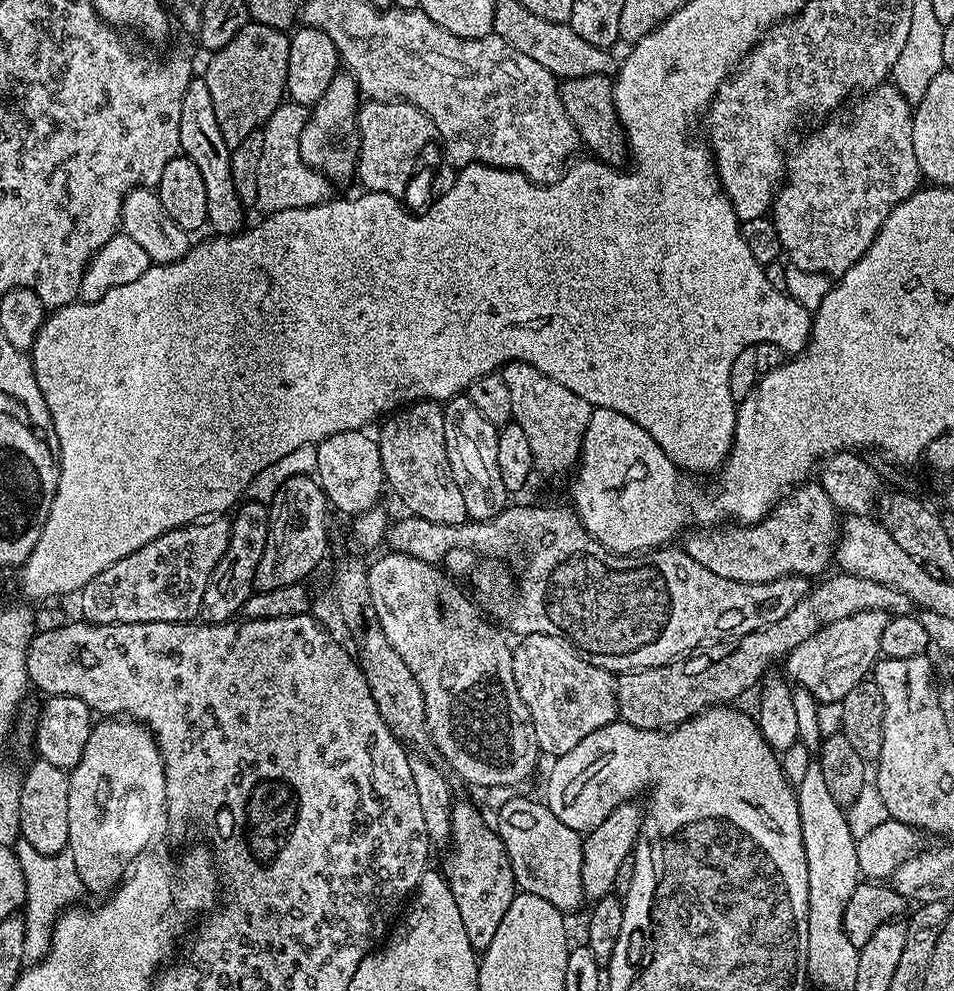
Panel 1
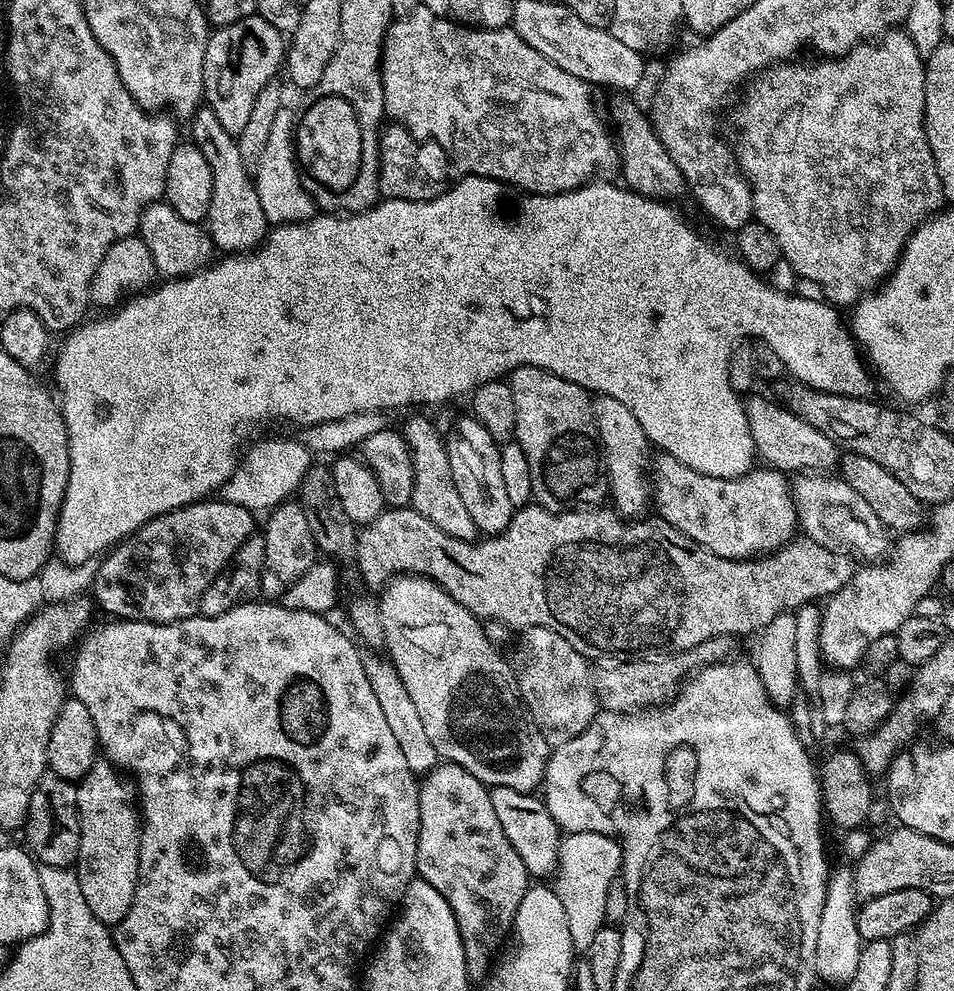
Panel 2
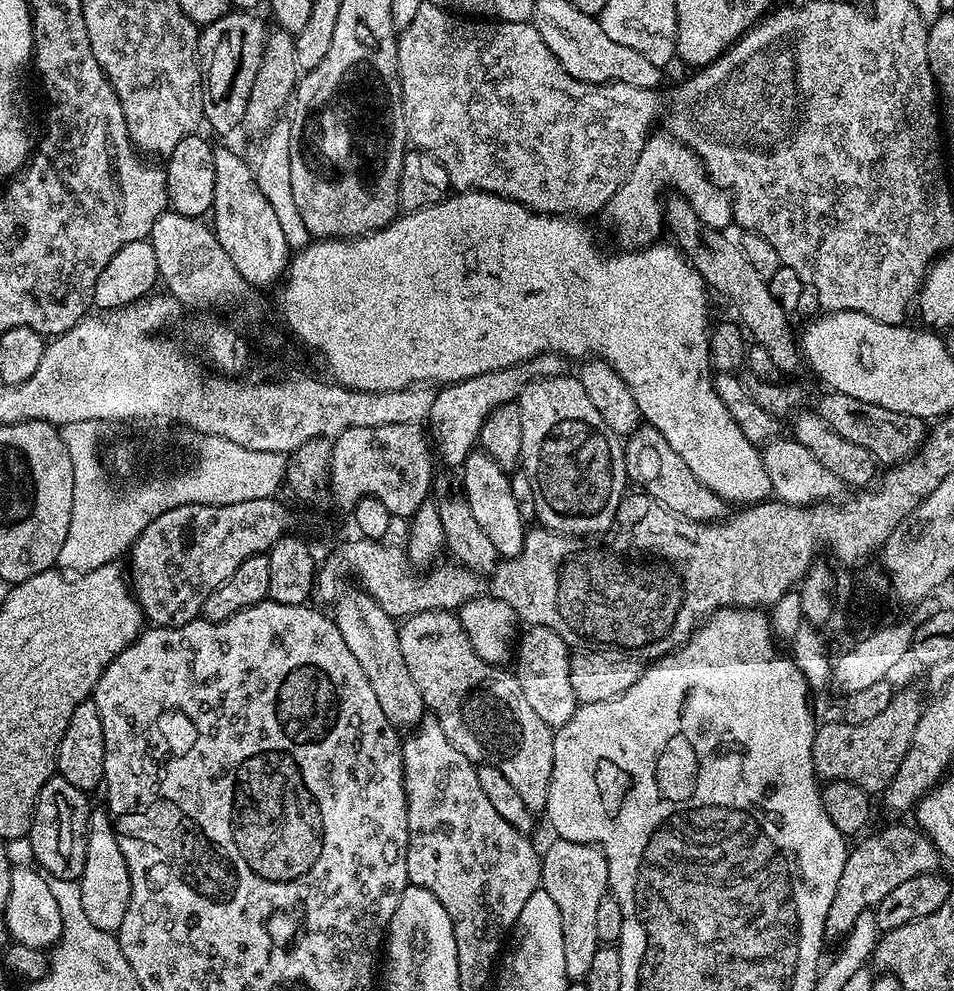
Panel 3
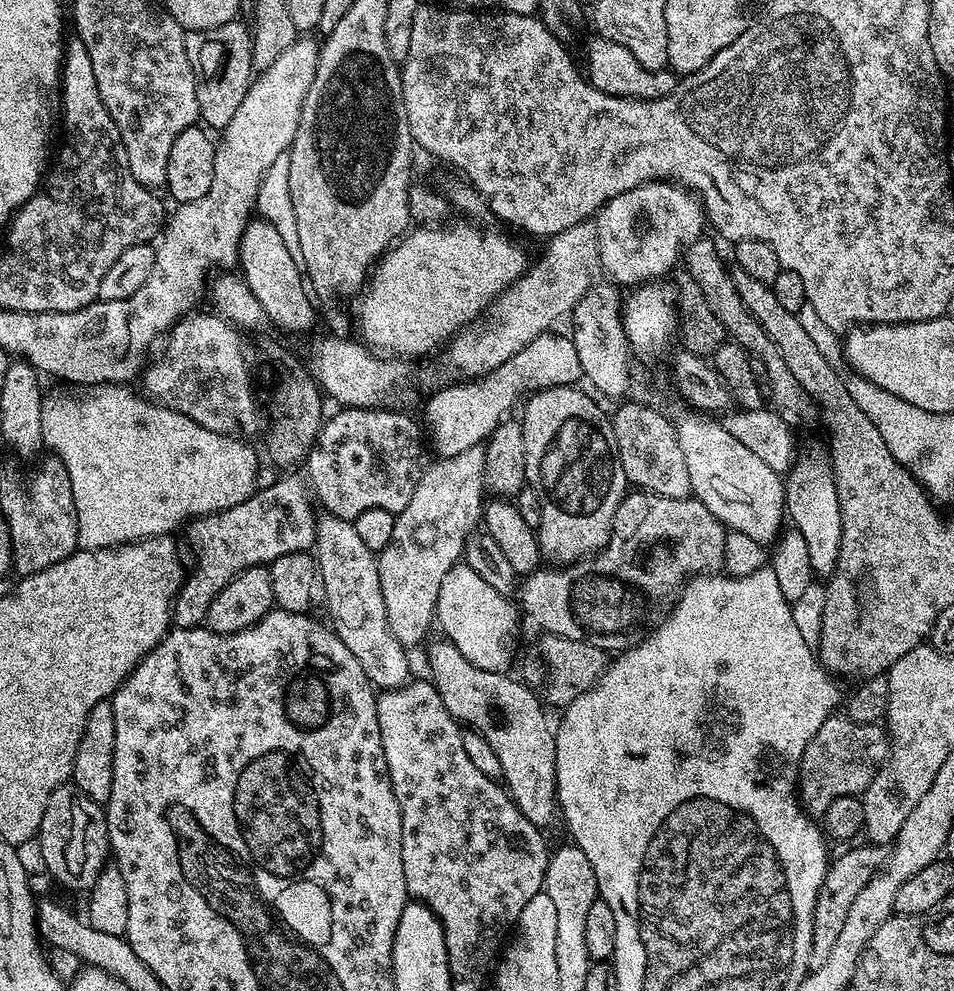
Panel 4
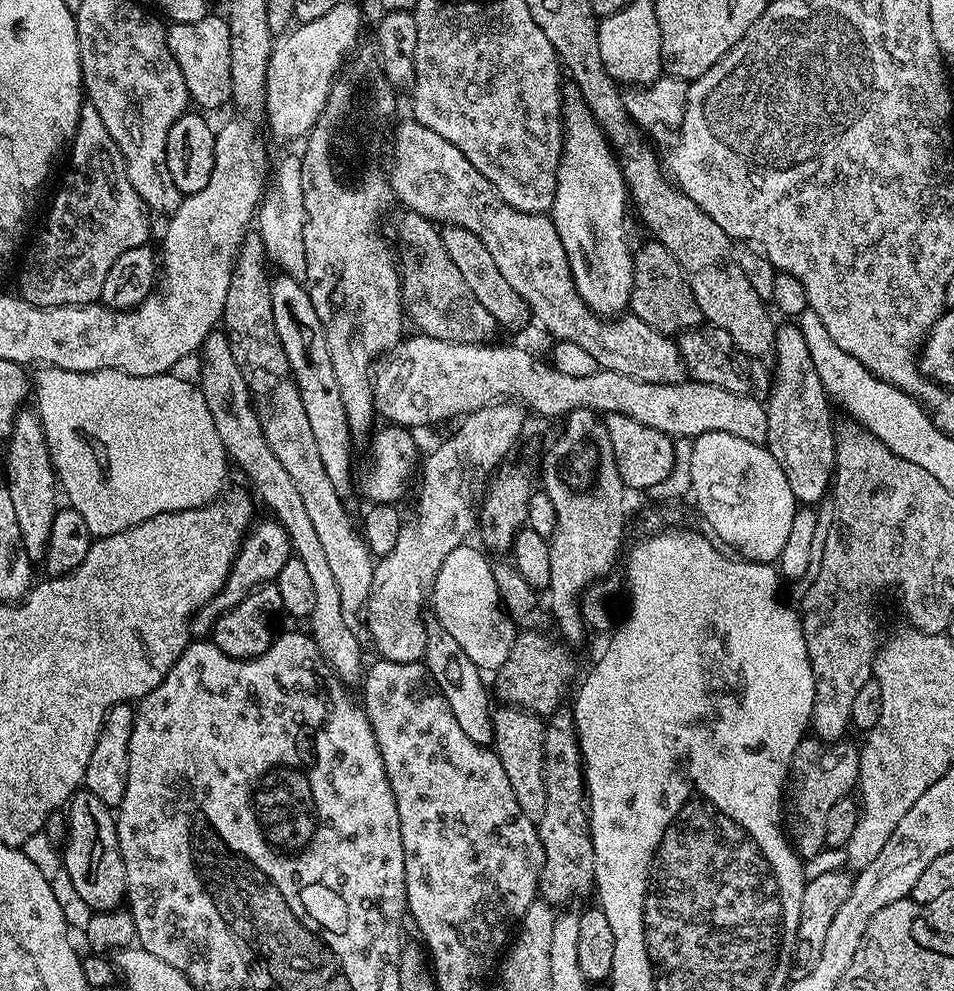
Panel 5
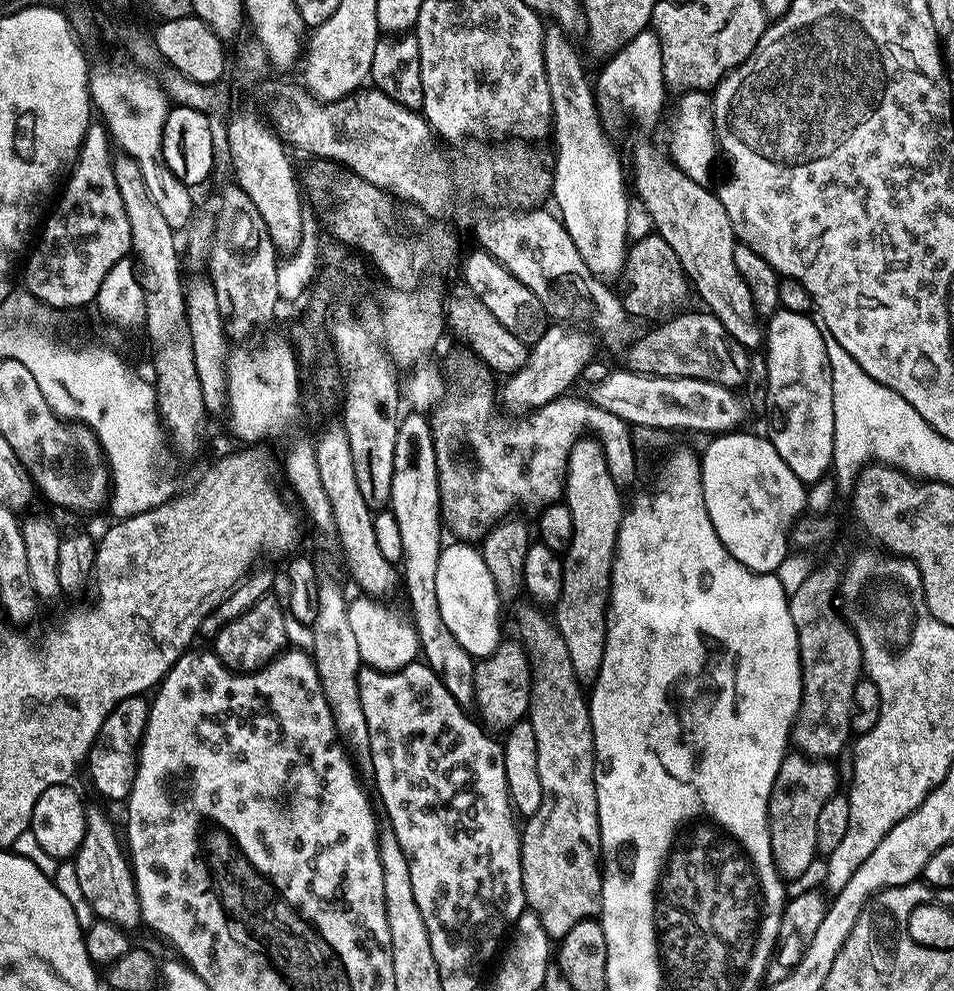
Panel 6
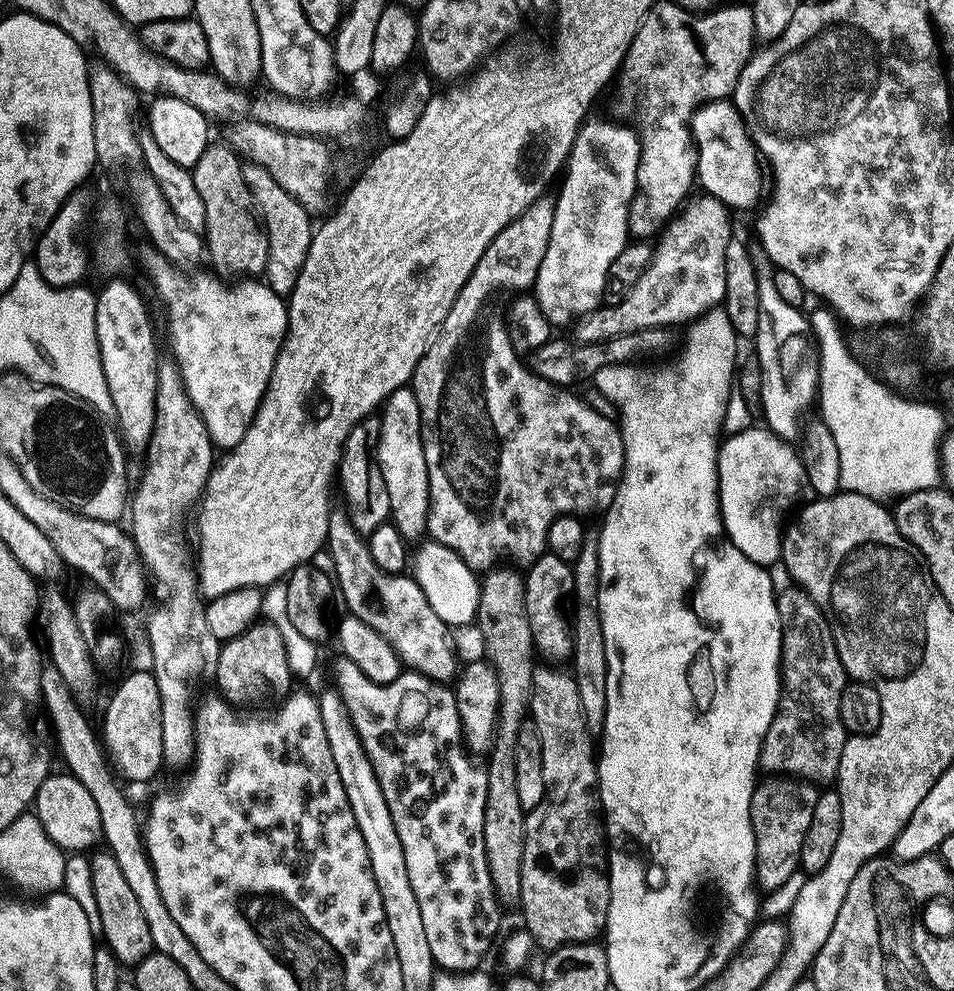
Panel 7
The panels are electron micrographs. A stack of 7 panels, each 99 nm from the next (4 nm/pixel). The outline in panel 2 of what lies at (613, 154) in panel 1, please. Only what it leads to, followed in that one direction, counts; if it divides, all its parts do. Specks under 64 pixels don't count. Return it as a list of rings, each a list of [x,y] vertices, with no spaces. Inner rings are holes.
[[[616,94],[609,106],[608,112],[612,115],[611,123],[614,125],[614,139],[617,148],[620,149],[620,171],[619,175],[624,176],[623,183],[637,192],[640,196],[648,196],[651,200],[662,200],[665,202],[676,202],[680,195],[685,195],[686,185],[682,170],[678,170],[676,159],[662,146],[662,142],[656,137],[656,130],[652,127],[651,119],[632,100],[627,100],[627,95]]]

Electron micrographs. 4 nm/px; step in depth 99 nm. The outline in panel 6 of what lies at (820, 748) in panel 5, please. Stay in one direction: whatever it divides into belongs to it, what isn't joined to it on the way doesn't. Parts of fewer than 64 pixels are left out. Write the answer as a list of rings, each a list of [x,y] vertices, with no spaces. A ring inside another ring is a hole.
[[[801,753],[785,755],[782,766],[774,778],[768,803],[768,829],[770,830],[770,850],[774,866],[785,881],[791,882],[808,872],[808,867],[818,860],[818,810],[826,803],[826,798],[837,795],[835,763],[809,758]]]

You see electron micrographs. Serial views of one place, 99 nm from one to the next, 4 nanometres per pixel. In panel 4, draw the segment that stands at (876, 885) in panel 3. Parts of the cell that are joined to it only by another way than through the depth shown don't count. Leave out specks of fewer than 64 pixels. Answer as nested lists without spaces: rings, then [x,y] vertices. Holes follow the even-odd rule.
[[[864,842],[861,848],[848,846],[840,857],[833,859],[828,865],[828,873],[822,882],[822,890],[818,890],[818,898],[814,902],[814,920],[812,922],[812,941],[810,942],[809,969],[822,966],[826,958],[830,958],[830,950],[838,939],[842,925],[846,922],[846,914],[850,914],[850,906],[854,906],[854,898],[862,894],[862,890],[877,871],[884,866],[886,852],[879,844]]]

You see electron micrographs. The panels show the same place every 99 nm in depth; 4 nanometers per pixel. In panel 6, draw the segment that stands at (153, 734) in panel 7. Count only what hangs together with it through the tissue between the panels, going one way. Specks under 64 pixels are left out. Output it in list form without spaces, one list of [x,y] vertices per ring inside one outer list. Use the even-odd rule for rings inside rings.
[[[143,695],[131,696],[118,702],[118,706],[110,710],[106,722],[102,722],[102,730],[96,735],[92,749],[88,751],[86,765],[88,764],[92,782],[97,790],[110,800],[127,801],[130,790],[134,786],[136,757],[148,721],[148,705],[149,701]]]

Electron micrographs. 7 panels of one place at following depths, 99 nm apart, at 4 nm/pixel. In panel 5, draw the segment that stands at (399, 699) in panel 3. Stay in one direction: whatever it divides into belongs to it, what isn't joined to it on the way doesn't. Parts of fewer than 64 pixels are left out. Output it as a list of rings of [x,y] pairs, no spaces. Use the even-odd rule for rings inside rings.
[[[280,382],[275,385],[275,388],[276,397],[273,398],[268,413],[263,413],[262,416],[264,437],[270,450],[274,450],[274,454],[278,454],[278,462],[282,462],[282,466],[286,466],[286,474],[290,474],[290,478],[294,478],[294,482],[298,486],[298,495],[302,497],[302,503],[306,505],[306,514],[310,514],[310,522],[314,525],[314,531],[318,533],[322,551],[326,553],[330,571],[334,574],[334,582],[338,582],[338,595],[342,598],[342,618],[352,626],[356,624],[356,612],[363,613],[368,603],[368,595],[372,589],[374,557],[369,552],[357,527],[355,530],[352,526],[352,522],[344,510],[345,501],[334,490],[334,486],[330,486],[330,478],[327,477],[326,470],[322,467],[322,458],[318,455],[318,442],[314,442],[314,434],[310,430],[310,418],[306,418],[306,406],[302,406],[302,398],[298,394],[295,383]]]

